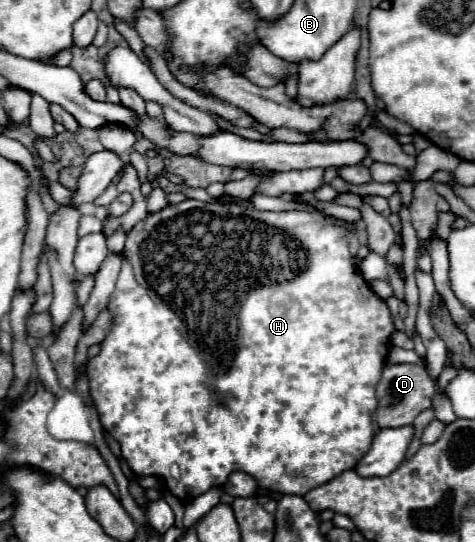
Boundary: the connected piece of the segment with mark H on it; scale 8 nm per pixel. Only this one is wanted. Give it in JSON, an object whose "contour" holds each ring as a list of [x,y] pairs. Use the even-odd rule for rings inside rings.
{"contour":[[[183,200],[179,204],[165,206],[161,212],[139,222],[127,234],[123,256],[131,264],[127,260],[123,262],[117,288],[109,302],[109,310],[113,312],[113,326],[101,344],[101,352],[87,362],[85,370],[89,378],[89,394],[97,408],[99,420],[103,428],[121,444],[121,456],[135,474],[161,478],[169,492],[175,494],[175,498],[179,498],[181,502],[189,502],[213,486],[223,486],[229,474],[235,470],[251,474],[251,478],[255,478],[259,488],[263,490],[303,496],[307,490],[313,490],[339,476],[341,472],[355,468],[355,464],[371,448],[371,440],[379,430],[379,426],[375,426],[375,420],[371,418],[371,414],[375,414],[375,386],[387,362],[385,358],[389,352],[389,338],[395,332],[395,326],[387,304],[369,288],[369,284],[365,284],[363,276],[355,268],[349,254],[347,232],[347,224],[333,224],[319,212],[259,212],[239,204],[207,204],[199,200]],[[145,288],[155,290],[155,294],[151,296],[161,298],[165,300],[165,304],[169,304],[169,307],[163,306],[163,313],[155,313],[159,303],[149,298]],[[171,464],[177,464],[179,468],[177,478],[171,476]]]}

